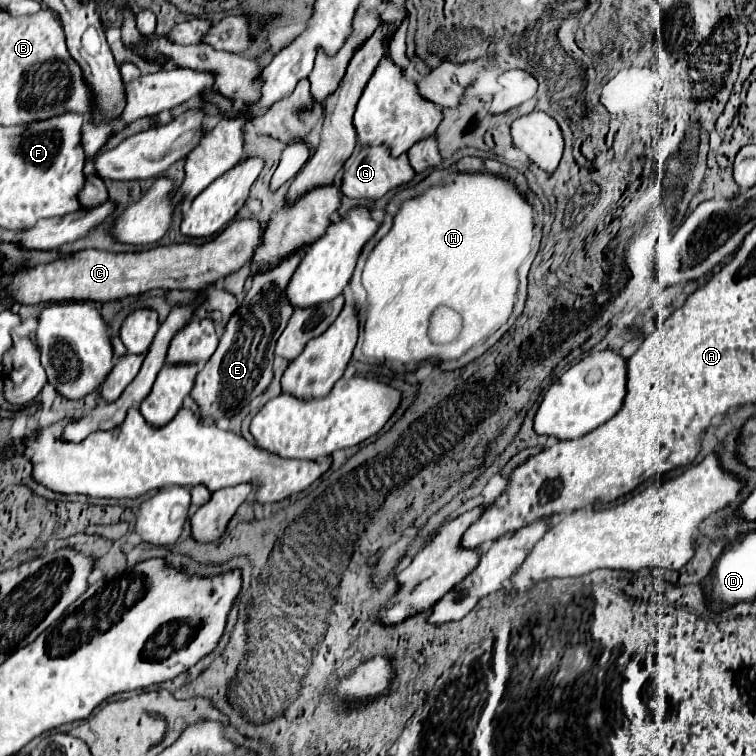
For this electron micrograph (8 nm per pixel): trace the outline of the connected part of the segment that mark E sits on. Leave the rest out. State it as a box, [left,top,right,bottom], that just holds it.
[191,246,305,420]

